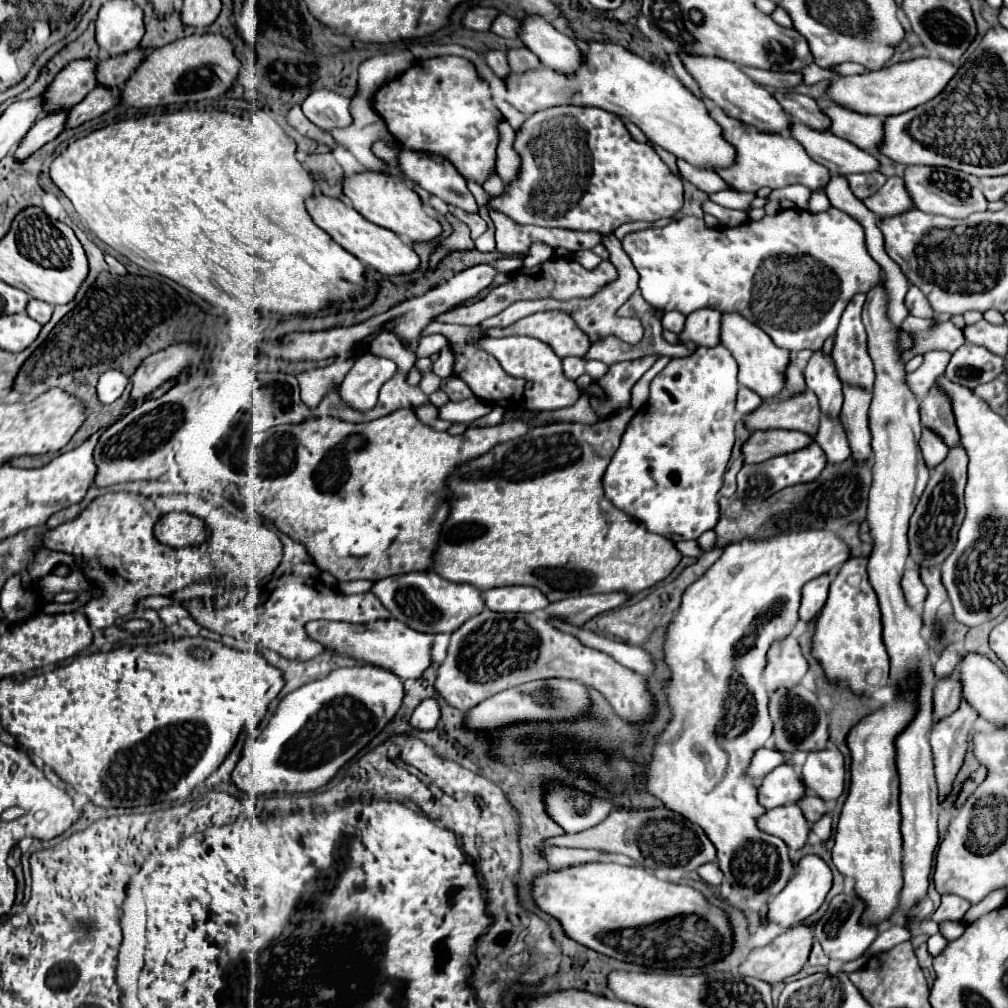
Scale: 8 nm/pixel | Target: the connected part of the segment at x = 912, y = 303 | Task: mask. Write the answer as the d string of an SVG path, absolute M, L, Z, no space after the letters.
M909 287L909 291L907 291L907 295L905 295L905 305L907 305L907 309L909 309L909 313L911 315L915 315L915 317L927 317L927 319L933 319L935 317L935 313L933 313L933 309L929 307L929 301L925 299L925 295L921 295L921 291L917 291L917 287Z

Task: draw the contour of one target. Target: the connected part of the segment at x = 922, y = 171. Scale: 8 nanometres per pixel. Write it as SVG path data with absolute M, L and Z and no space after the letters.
M909 165L905 169L905 187L909 189L913 203L923 213L945 215L951 219L963 219L975 211L987 209L987 199L979 189L979 179L961 171L953 171L949 167L925 167L925 165Z

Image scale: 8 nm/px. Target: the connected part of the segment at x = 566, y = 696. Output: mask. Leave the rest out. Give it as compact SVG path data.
M545 679L545 681L531 681L523 683L519 687L501 691L483 703L479 707L473 707L469 715L465 717L465 725L481 731L491 731L493 727L515 723L515 721L549 721L549 719L573 719L579 717L585 707L589 705L589 695L579 681L569 679Z

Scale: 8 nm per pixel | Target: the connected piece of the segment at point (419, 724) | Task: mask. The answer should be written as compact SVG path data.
M435 697L423 699L417 709L413 711L411 717L411 725L417 729L433 729L437 725L437 719L441 717L441 707L439 701Z

